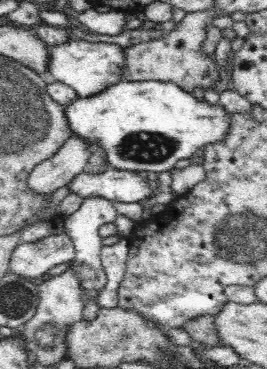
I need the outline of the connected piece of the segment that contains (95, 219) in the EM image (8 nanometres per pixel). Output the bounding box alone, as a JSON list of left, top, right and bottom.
[63,195,117,292]

